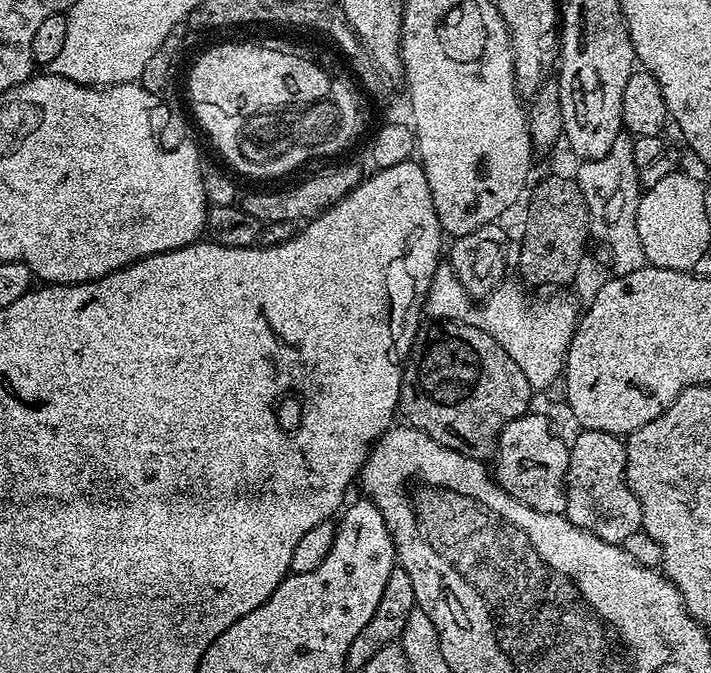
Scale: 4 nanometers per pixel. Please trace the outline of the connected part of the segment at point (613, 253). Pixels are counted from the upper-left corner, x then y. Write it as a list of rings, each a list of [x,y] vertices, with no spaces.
[[[622,134],[610,146],[610,154],[597,160],[585,160],[579,165],[578,183],[586,198],[590,214],[591,235],[596,236],[609,248],[608,256],[612,259],[612,272],[618,276],[634,274],[648,264],[646,250],[642,250],[642,238],[638,238],[636,215],[638,202],[642,195],[640,169],[634,162],[632,153],[633,137]]]

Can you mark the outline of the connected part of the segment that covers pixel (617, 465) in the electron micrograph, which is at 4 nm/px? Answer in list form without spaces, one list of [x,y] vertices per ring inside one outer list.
[[[580,430],[577,433],[576,441],[571,441],[568,450],[568,479],[564,486],[566,510],[563,515],[567,516],[574,526],[594,534],[594,538],[602,538],[602,542],[623,545],[624,540],[630,538],[630,534],[641,531],[642,528],[642,506],[624,480],[625,441],[614,434],[598,430]]]

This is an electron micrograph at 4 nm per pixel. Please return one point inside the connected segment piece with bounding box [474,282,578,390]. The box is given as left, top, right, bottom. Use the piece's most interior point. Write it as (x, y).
(537, 336)

